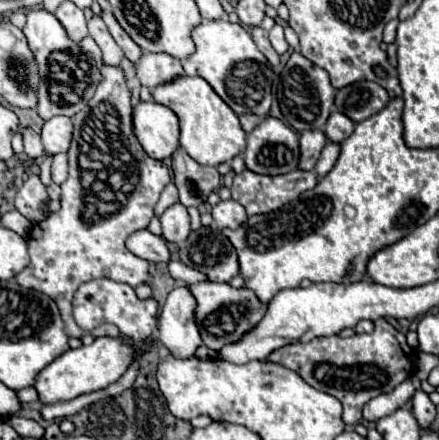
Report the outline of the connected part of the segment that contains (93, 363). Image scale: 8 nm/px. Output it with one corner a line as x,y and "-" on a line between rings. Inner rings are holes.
97,337
91,345
81,345
79,349
69,349
65,355
59,355
53,363
49,363
37,377
35,377
35,389
39,395
39,401
45,405
53,405
59,401
75,399
83,393
103,389
111,383
115,383
127,369
129,361
137,355
135,347
131,343
125,343
121,337

